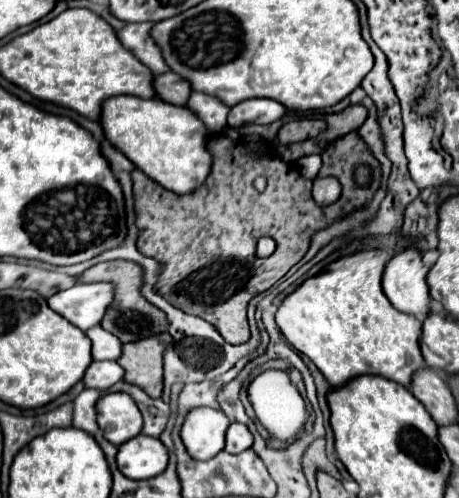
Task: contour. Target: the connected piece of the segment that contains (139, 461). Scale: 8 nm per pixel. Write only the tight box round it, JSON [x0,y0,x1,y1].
[116,435,168,479]

